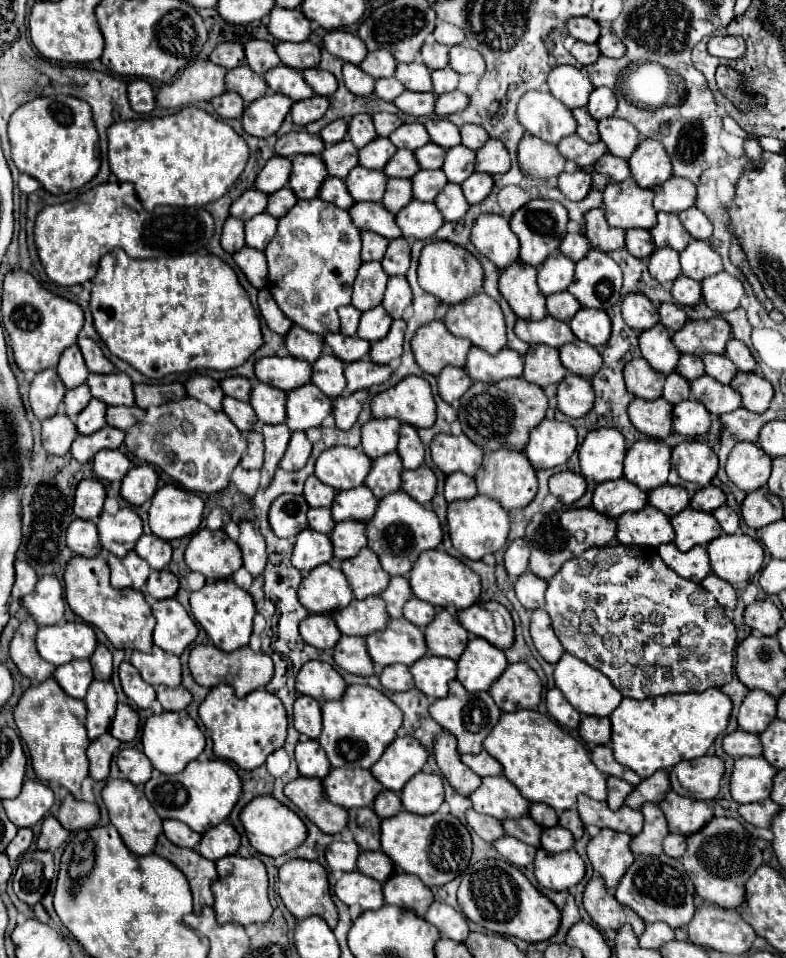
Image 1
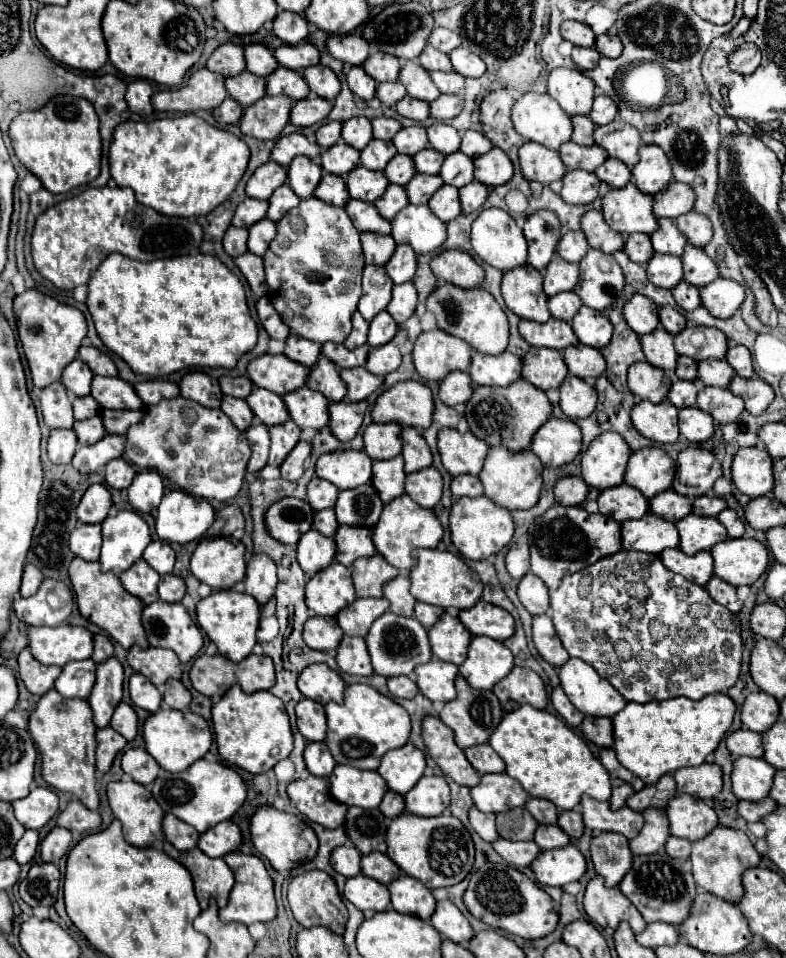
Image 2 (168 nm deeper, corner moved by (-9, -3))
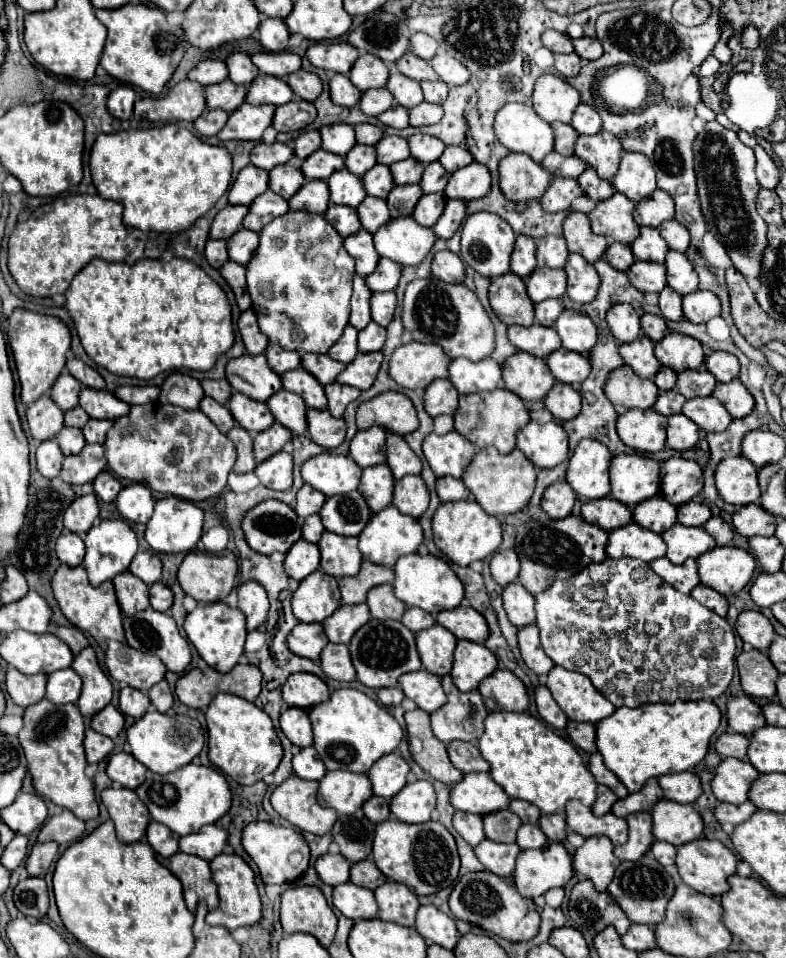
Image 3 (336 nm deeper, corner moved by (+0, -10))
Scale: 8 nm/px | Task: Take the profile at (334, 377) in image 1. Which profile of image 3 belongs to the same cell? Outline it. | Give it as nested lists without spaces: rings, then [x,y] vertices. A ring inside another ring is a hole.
[[[304,367],[284,373],[282,375],[282,385],[284,385],[284,389],[288,389],[292,393],[298,393],[304,399],[306,407],[310,407],[310,409],[324,409],[326,407],[324,387]]]

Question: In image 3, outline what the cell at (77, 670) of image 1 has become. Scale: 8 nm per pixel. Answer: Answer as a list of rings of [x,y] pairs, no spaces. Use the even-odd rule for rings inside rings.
[[[60,669],[52,675],[48,675],[46,685],[46,699],[64,705],[64,703],[76,703],[82,693],[82,679],[74,669]]]

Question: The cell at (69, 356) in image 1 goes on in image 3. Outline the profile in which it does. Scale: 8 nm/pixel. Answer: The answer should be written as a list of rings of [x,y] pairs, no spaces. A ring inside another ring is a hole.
[[[64,369],[56,383],[52,385],[52,399],[54,403],[62,409],[68,411],[78,405],[78,393],[80,393],[80,383]]]

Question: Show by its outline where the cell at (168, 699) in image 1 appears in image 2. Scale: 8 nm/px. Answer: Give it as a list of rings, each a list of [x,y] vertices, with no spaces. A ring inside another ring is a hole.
[[[169,680],[165,682],[165,692],[163,692],[163,700],[169,708],[175,710],[185,710],[191,702],[191,694],[189,690],[181,684],[181,680]]]

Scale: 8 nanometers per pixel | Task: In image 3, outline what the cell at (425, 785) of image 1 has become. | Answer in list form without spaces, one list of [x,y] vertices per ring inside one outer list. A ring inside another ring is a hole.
[[[430,781],[408,783],[392,801],[390,811],[404,823],[426,823],[436,807],[436,791]]]

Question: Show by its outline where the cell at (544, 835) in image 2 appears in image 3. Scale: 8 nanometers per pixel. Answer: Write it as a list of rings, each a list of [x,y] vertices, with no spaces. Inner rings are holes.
[[[524,823],[518,829],[516,843],[520,845],[520,849],[542,849],[542,847],[548,845],[548,837],[542,833],[542,829],[538,825]]]

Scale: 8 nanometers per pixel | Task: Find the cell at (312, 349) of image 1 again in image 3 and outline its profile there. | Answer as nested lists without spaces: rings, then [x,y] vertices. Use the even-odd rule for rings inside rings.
[[[270,343],[264,355],[268,359],[268,365],[278,375],[284,375],[286,371],[292,371],[292,369],[300,367],[300,355],[292,353],[292,351],[286,351],[286,349],[280,349],[280,345],[276,345],[276,343]]]

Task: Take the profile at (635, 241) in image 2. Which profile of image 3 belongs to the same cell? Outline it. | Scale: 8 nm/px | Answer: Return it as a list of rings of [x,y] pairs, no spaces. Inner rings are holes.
[[[612,243],[608,249],[606,249],[606,259],[612,267],[616,267],[618,271],[628,271],[630,265],[634,263],[634,255],[632,255],[632,249],[630,245],[624,245],[624,243]]]

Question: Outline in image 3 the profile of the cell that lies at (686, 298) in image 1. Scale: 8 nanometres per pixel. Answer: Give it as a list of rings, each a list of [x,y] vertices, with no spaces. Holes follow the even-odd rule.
[[[664,287],[664,291],[660,293],[660,303],[658,305],[660,305],[660,311],[662,311],[664,319],[680,321],[684,317],[682,315],[682,295],[678,295],[670,287]]]

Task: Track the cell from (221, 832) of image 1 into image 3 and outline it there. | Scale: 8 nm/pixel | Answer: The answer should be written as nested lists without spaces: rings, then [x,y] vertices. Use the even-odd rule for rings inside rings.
[[[214,823],[200,829],[200,833],[190,833],[186,837],[180,837],[180,851],[212,861],[216,855],[222,853],[226,843],[228,843],[226,829]]]

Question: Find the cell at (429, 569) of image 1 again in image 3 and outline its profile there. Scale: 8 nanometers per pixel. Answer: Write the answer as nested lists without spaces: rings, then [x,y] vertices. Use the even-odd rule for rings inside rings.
[[[404,555],[394,565],[396,579],[392,583],[396,597],[408,607],[420,607],[428,613],[440,613],[446,609],[456,609],[464,599],[464,585],[450,569],[450,565],[434,555]]]

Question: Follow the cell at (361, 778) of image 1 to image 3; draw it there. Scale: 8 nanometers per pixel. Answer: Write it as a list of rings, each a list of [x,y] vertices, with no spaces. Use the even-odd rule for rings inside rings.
[[[328,771],[320,781],[320,797],[338,813],[356,813],[372,797],[370,779],[364,773]]]

